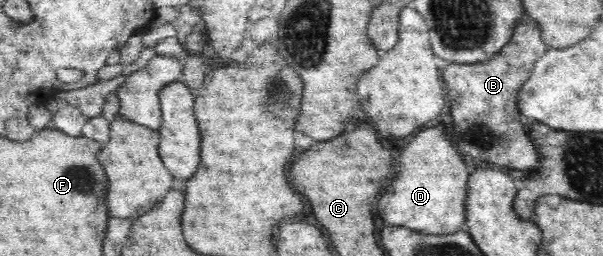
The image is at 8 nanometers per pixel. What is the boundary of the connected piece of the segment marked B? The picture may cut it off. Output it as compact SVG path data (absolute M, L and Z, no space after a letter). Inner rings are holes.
M534 20L520 24L502 50L486 62L450 63L444 70L448 98L454 118L454 144L476 160L514 170L530 170L538 164L538 152L526 134L518 112L518 90L530 78L534 62L544 56L546 44ZM476 140L476 142L468 142ZM502 156L502 158L500 158Z

